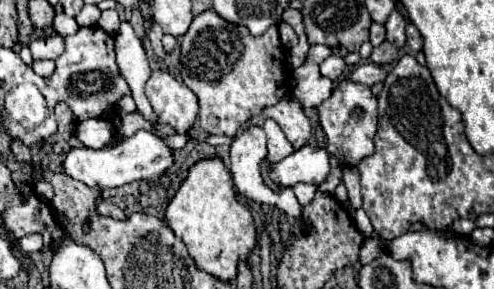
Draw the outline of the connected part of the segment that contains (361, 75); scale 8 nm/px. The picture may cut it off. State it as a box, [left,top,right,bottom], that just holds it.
[350,63,388,85]

